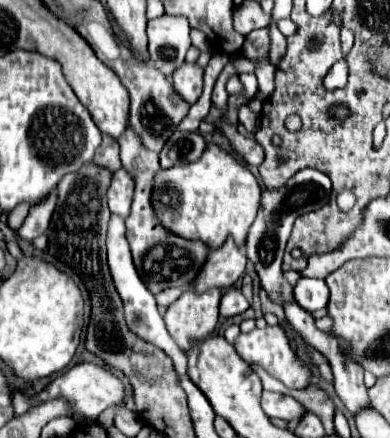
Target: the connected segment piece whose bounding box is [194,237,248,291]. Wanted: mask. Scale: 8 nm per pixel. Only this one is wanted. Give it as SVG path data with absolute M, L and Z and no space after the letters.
M232 237L226 239L226 243L218 249L214 249L202 271L198 273L194 285L196 285L196 291L206 291L206 289L212 289L212 287L230 287L234 285L242 275L244 275L244 269L246 269L246 255L244 251L234 243Z

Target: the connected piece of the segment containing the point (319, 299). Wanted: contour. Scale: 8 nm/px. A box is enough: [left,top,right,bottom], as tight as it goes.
[294,277,330,311]

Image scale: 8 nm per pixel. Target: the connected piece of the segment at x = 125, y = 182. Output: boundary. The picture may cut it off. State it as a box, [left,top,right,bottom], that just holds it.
[108,169,134,217]

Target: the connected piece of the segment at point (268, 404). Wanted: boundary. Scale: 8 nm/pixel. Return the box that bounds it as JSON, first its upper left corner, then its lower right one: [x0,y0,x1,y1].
[262,391,304,421]

